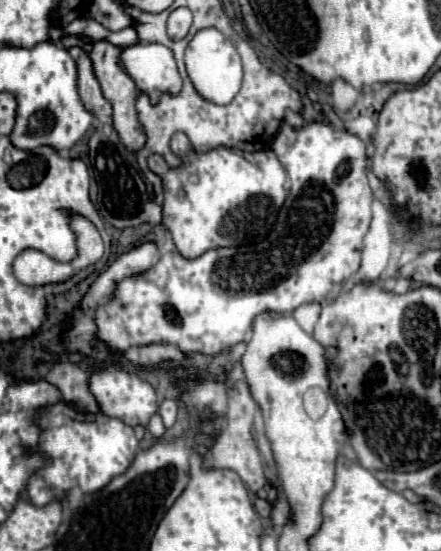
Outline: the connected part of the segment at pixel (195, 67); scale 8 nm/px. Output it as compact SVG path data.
M200 29L186 47L186 71L194 89L216 105L228 105L242 85L240 55L232 41L226 39L218 29Z

